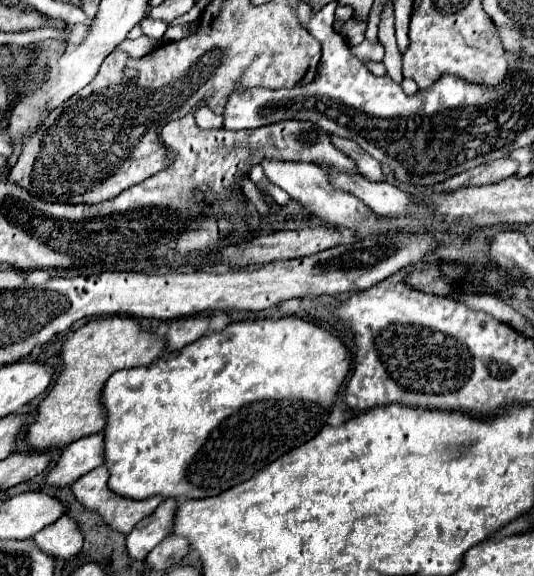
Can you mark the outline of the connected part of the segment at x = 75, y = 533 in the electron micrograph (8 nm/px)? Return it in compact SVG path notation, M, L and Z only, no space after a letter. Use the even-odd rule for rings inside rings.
M67 515L55 521L53 525L45 527L43 531L39 531L33 539L39 545L39 549L47 551L53 557L63 559L75 557L83 547L83 535L77 527L77 521Z

